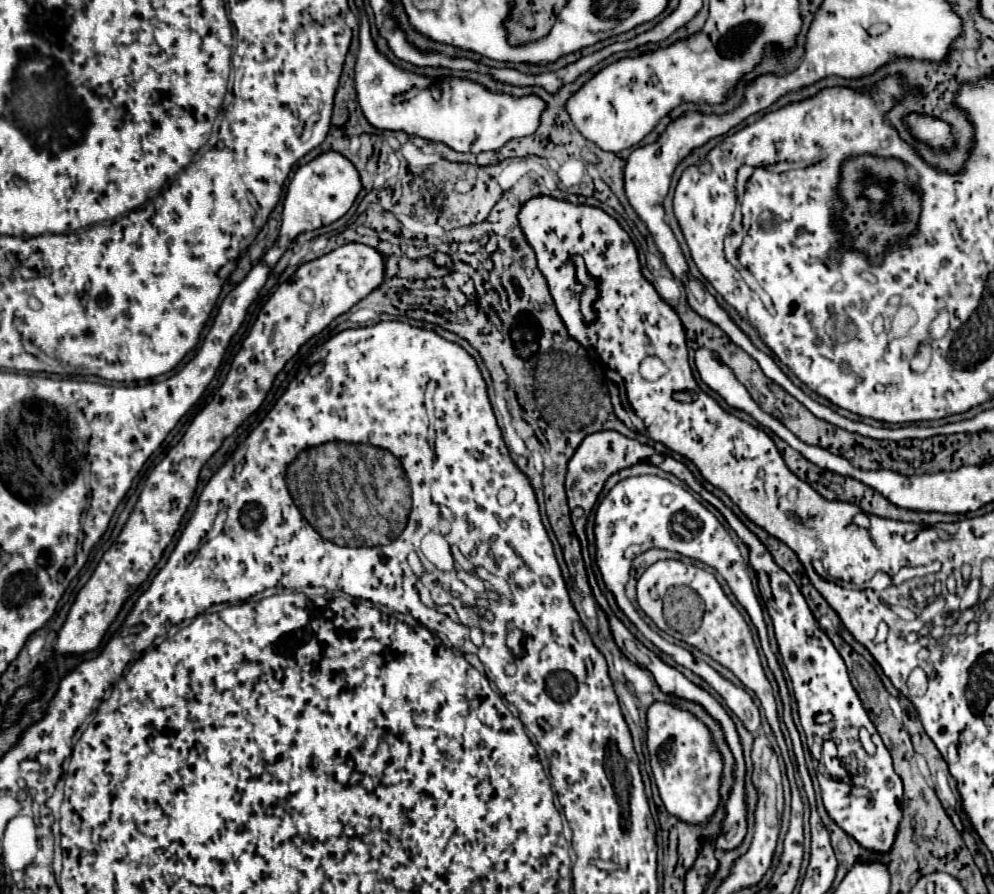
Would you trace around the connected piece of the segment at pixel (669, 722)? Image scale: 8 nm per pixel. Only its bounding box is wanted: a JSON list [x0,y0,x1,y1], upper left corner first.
[647,703,723,823]

